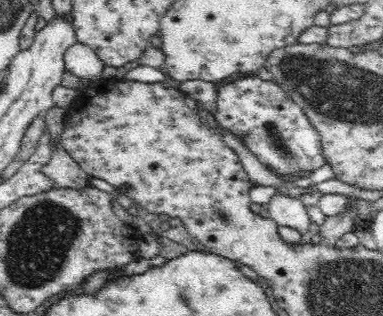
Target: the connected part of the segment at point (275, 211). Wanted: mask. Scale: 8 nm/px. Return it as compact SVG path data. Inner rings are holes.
M279 194L271 199L267 213L270 214L270 220L280 226L307 232L313 222L307 214L306 205L307 203L301 197Z

